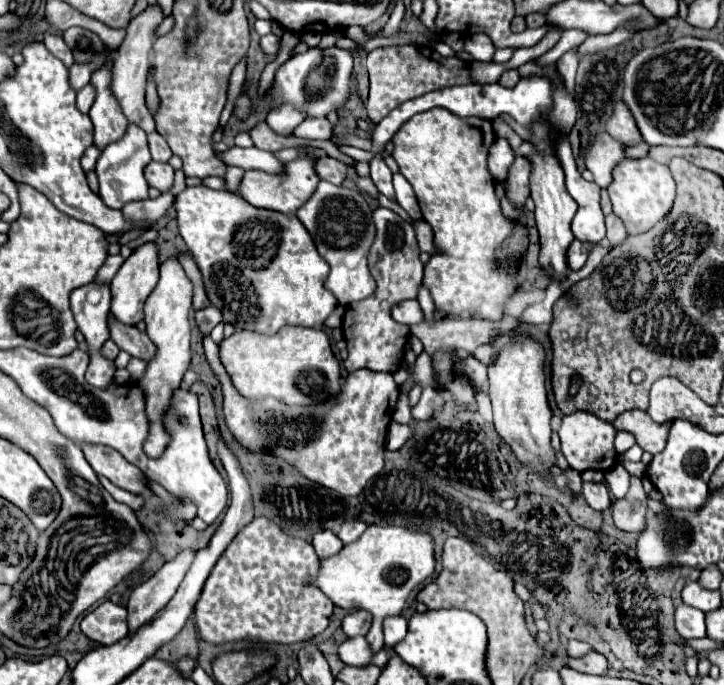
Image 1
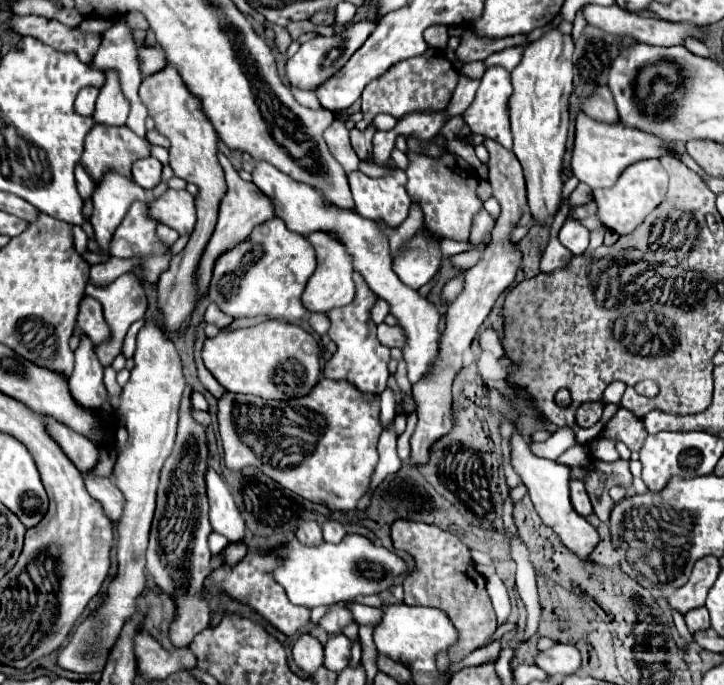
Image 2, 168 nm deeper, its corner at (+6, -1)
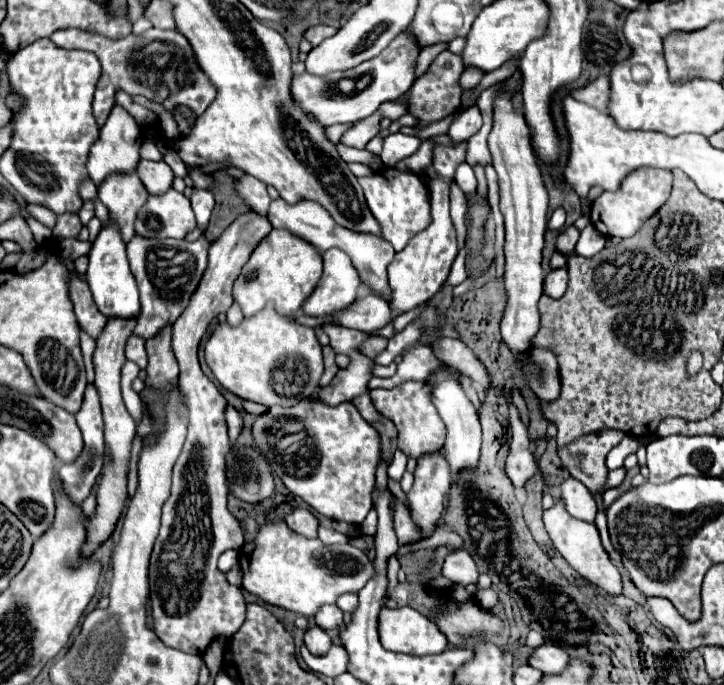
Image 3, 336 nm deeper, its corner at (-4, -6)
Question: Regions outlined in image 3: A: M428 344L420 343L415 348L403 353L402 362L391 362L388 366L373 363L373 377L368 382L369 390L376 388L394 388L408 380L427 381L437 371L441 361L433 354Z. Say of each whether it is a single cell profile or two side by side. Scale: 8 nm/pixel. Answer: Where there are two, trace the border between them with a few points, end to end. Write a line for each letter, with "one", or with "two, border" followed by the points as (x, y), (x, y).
A: two, border (398, 364), (395, 372), (390, 377), (373, 376)

